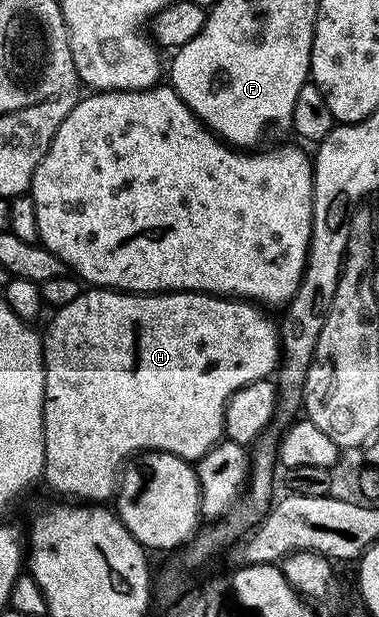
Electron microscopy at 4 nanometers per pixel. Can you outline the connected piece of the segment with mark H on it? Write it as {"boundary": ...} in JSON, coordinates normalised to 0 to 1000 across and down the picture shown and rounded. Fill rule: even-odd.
{"boundary":[[[237,465],[232,470],[216,470],[208,483],[198,489],[177,489],[177,496],[148,501],[137,507],[140,514],[129,519],[119,538],[113,532],[113,549],[108,554],[108,572],[119,582],[119,650],[113,652],[113,723],[119,724],[119,763],[113,767],[116,783],[129,783],[129,791],[140,797],[153,797],[153,806],[179,807],[193,814],[288,814],[309,802],[319,767],[343,742],[359,742],[377,733],[449,733],[472,742],[517,749],[530,746],[541,737],[565,726],[578,715],[594,707],[594,660],[602,648],[636,627],[652,627],[657,621],[707,616],[734,601],[736,585],[747,572],[736,556],[736,532],[728,524],[720,525],[689,506],[691,501],[675,491],[649,489],[633,483],[596,483],[588,480],[554,480],[549,473],[417,473],[412,476],[364,476],[356,473],[311,473],[296,467]]]}

